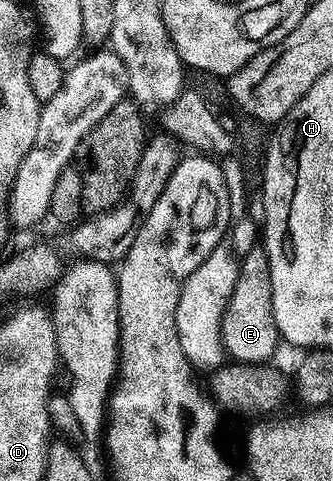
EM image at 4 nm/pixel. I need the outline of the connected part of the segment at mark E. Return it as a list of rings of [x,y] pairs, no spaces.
[[[254,249],[240,256],[233,282],[233,292],[221,317],[220,346],[225,347],[230,360],[240,364],[264,364],[279,344],[273,316],[273,294],[269,277],[269,262],[264,250]]]

